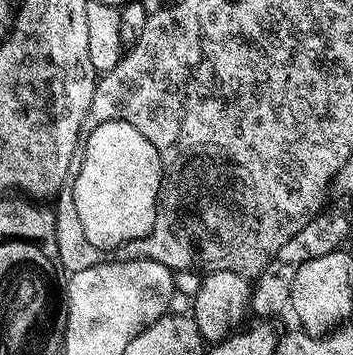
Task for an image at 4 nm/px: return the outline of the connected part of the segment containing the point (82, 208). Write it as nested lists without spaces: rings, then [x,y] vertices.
[[[110,120],[90,130],[71,183],[86,241],[95,249],[114,251],[126,242],[147,237],[156,223],[161,178],[160,155],[137,127],[124,120]]]

